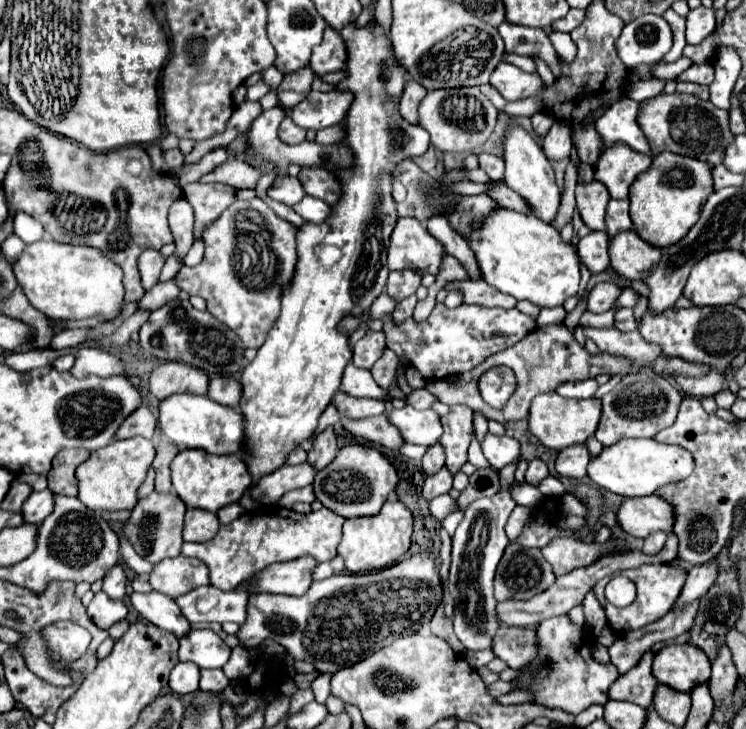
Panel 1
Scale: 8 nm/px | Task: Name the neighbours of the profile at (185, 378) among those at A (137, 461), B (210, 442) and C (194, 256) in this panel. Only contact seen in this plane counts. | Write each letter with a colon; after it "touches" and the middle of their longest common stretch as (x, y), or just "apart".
A: apart
B: touches (182, 392)
C: apart

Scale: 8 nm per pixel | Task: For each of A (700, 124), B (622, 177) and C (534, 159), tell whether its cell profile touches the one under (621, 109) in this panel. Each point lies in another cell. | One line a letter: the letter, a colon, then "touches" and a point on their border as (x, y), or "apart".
A: touches (641, 129)
B: touches (628, 146)
C: apart

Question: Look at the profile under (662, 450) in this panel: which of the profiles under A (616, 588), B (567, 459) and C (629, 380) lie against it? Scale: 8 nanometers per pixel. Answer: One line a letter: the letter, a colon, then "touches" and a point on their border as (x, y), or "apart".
A: apart
B: touches (587, 465)
C: touches (629, 437)

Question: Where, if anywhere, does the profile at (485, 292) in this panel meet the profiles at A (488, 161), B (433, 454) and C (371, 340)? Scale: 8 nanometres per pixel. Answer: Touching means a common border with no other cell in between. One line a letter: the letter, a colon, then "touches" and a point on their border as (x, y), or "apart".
A: apart
B: apart
C: apart

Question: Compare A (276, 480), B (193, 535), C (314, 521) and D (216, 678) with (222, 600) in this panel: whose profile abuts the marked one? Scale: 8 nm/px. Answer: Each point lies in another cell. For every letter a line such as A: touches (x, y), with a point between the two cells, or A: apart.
A: apart
B: apart
C: touches (220, 589)
D: apart

